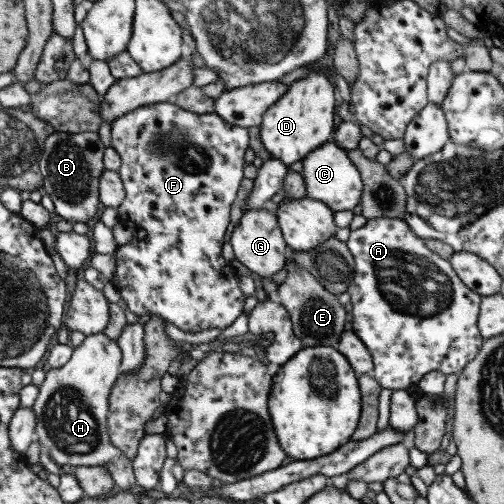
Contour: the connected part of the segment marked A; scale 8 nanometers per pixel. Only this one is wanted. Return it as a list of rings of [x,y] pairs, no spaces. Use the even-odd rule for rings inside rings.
[[[381,217],[366,219],[363,226],[349,231],[348,239],[344,243],[351,253],[354,269],[352,280],[350,281],[350,284],[347,285],[346,290],[350,296],[352,306],[350,321],[351,331],[361,339],[365,348],[369,351],[373,363],[371,374],[373,374],[373,378],[379,383],[379,386],[381,388],[389,388],[392,391],[407,389],[411,384],[417,383],[417,380],[419,380],[421,376],[431,371],[445,373],[445,376],[447,374],[459,375],[465,364],[475,357],[483,342],[483,338],[476,327],[478,306],[481,296],[463,285],[456,276],[456,273],[452,270],[448,260],[431,252],[425,246],[424,239],[413,235],[409,225],[407,225],[403,219]]]

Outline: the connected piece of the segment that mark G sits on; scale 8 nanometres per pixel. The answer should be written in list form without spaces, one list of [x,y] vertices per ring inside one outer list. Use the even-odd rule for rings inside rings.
[[[263,208],[246,210],[242,213],[243,215],[234,226],[229,238],[234,258],[259,278],[270,278],[271,275],[285,268],[287,246],[281,236],[277,217]]]

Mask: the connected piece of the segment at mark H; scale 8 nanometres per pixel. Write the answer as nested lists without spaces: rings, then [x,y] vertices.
[[[89,334],[83,341],[72,349],[67,362],[59,368],[51,368],[45,372],[44,379],[37,389],[37,396],[31,410],[35,418],[34,436],[43,450],[46,450],[52,462],[57,465],[81,467],[105,465],[111,474],[113,482],[120,489],[133,489],[135,478],[132,473],[131,461],[113,446],[107,435],[106,417],[108,414],[108,394],[116,378],[120,375],[121,352],[115,340],[107,338],[105,334]]]

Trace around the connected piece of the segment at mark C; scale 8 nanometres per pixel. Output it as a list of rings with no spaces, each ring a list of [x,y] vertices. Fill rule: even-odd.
[[[325,142],[313,151],[308,152],[296,166],[305,185],[306,198],[320,201],[331,211],[352,210],[360,202],[362,181],[359,172],[346,156],[346,151],[334,143]]]

